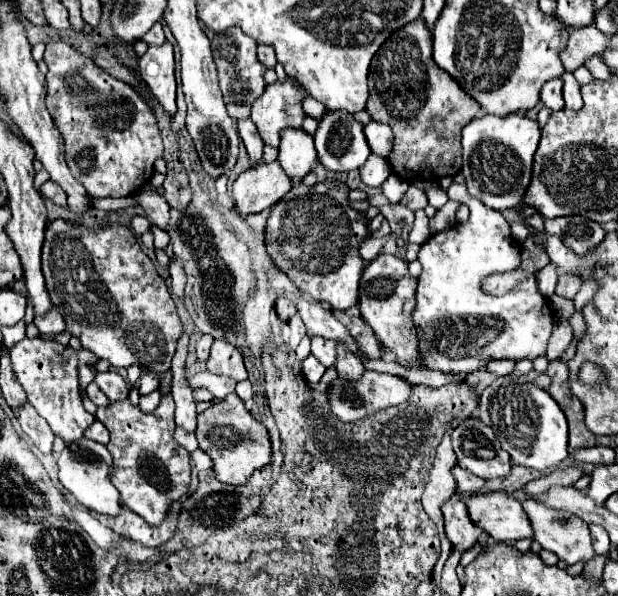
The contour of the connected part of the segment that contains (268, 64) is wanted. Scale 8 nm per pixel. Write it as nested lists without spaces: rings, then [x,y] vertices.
[[[259,46],[257,56],[259,56],[259,62],[265,64],[265,68],[275,68],[277,58],[275,58],[275,50],[273,50],[273,46]]]

